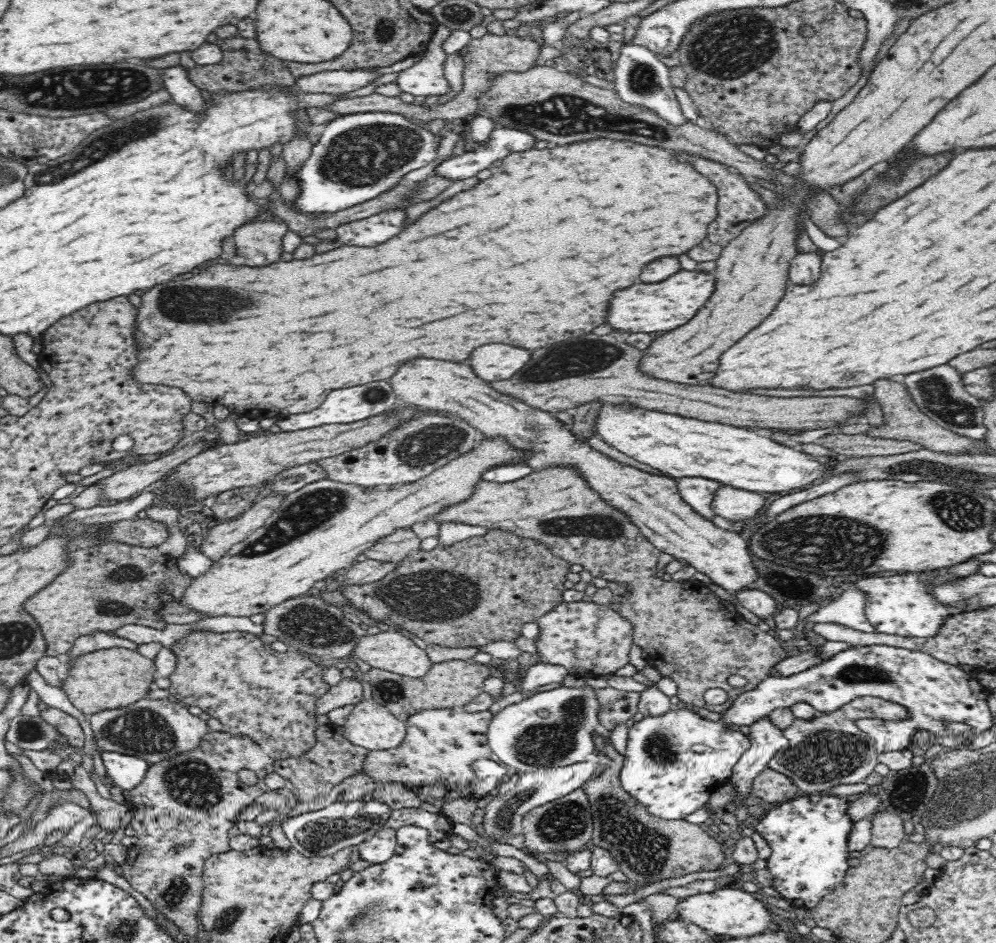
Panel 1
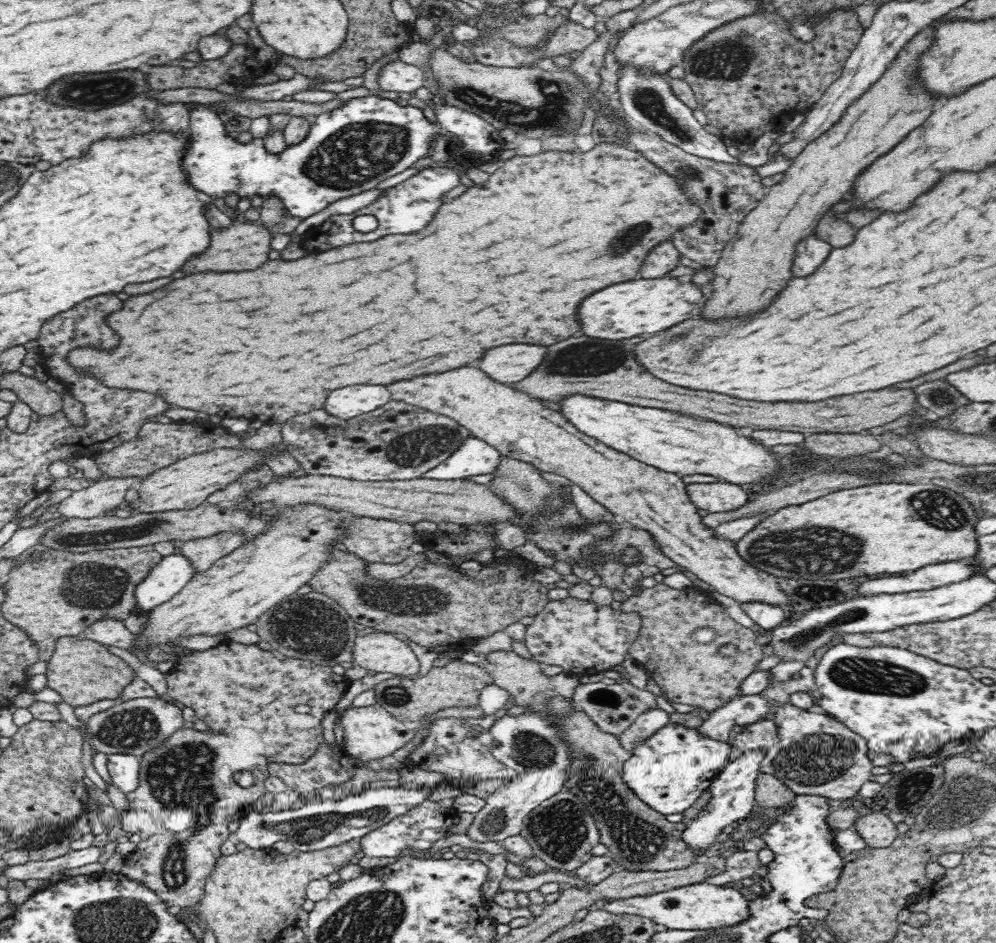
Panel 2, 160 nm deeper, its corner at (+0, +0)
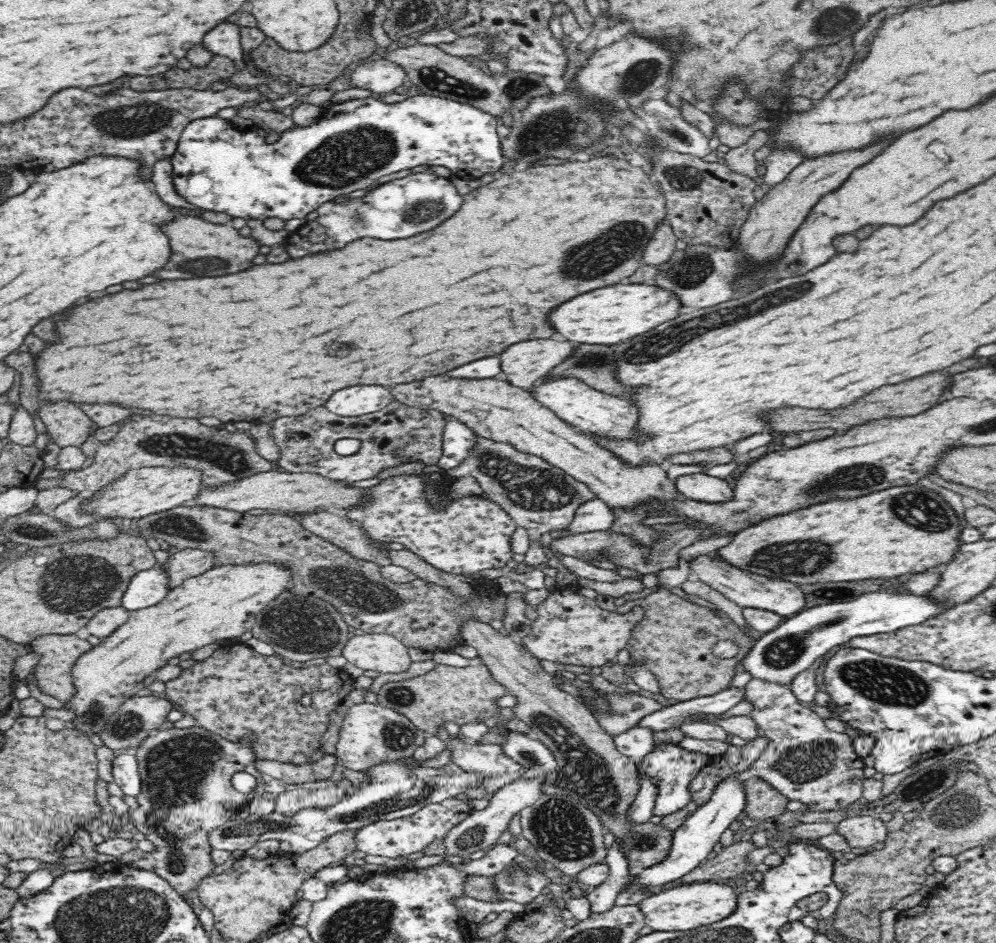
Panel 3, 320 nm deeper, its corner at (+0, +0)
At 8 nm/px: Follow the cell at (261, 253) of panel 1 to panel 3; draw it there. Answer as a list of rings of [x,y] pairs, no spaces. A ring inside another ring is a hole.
[[[178,218],[162,226],[165,236],[170,240],[172,258],[168,264],[154,272],[154,278],[162,280],[176,280],[176,278],[204,278],[204,276],[218,276],[218,274],[234,274],[252,266],[252,258],[258,254],[258,244],[252,238],[240,236],[232,224],[218,225],[198,220],[198,218]],[[192,258],[192,260],[182,260]],[[174,266],[174,268],[172,268]]]

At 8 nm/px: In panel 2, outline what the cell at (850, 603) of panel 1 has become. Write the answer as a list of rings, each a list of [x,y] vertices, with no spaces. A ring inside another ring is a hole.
[[[972,557],[924,566],[911,573],[894,577],[866,580],[859,586],[857,596],[872,596],[872,594],[880,594],[880,592],[884,594],[913,593],[962,582],[972,576],[970,562],[972,562]]]

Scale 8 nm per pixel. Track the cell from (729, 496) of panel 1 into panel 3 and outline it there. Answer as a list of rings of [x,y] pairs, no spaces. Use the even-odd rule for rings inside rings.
[[[698,470],[684,474],[674,480],[676,490],[686,498],[700,502],[726,502],[732,498],[732,488],[728,482],[700,473]]]

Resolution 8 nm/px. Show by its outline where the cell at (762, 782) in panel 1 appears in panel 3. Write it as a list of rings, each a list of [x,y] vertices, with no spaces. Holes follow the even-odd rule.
[[[746,776],[742,786],[746,797],[744,812],[750,819],[773,821],[787,810],[789,800],[764,780]]]

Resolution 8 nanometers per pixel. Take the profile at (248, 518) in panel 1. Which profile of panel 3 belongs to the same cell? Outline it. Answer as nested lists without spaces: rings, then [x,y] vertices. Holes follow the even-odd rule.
[[[198,549],[174,550],[160,563],[166,577],[168,590],[180,586],[185,580],[197,577],[212,568],[214,553]]]

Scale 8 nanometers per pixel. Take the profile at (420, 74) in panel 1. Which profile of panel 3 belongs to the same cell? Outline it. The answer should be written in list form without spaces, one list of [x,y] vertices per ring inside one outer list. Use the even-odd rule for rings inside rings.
[[[386,59],[364,61],[350,70],[346,77],[352,87],[364,88],[378,94],[403,88],[404,78],[404,69]]]

